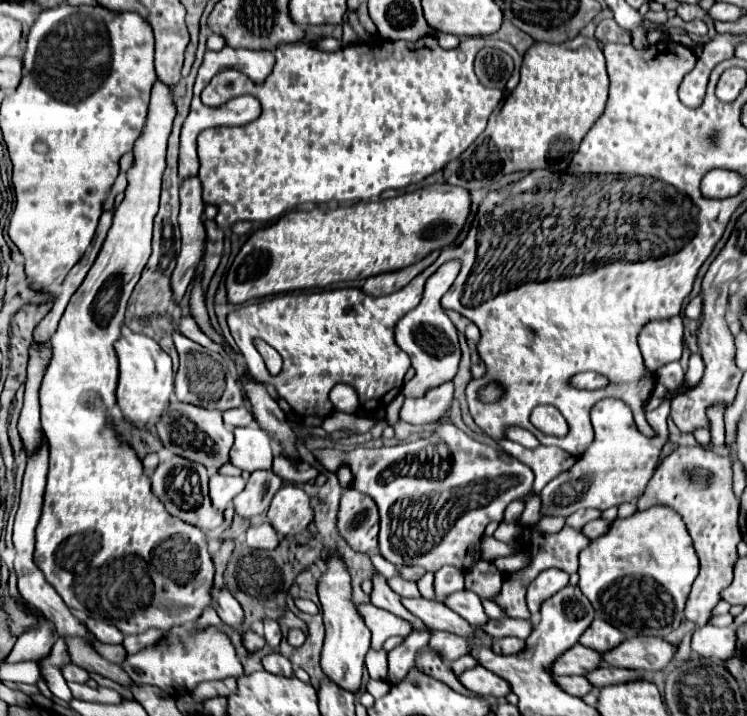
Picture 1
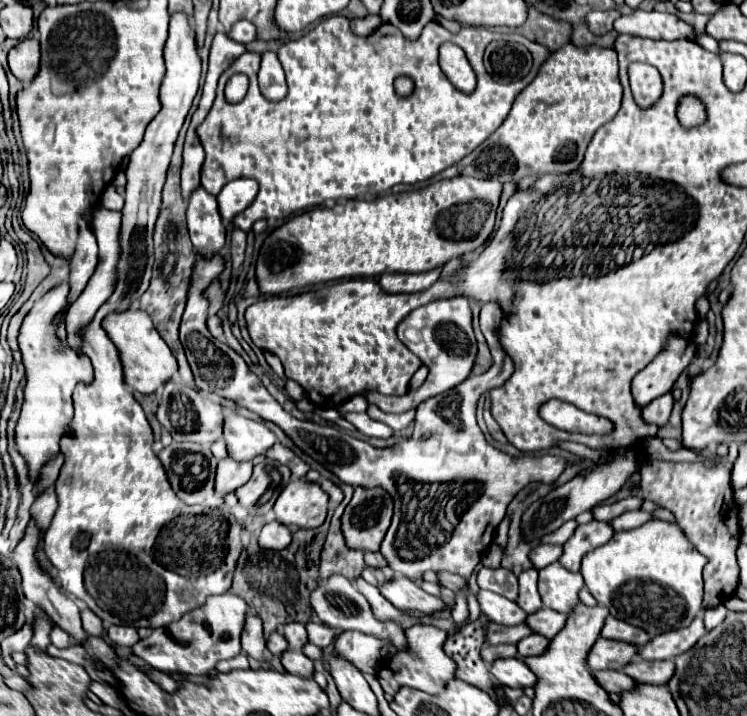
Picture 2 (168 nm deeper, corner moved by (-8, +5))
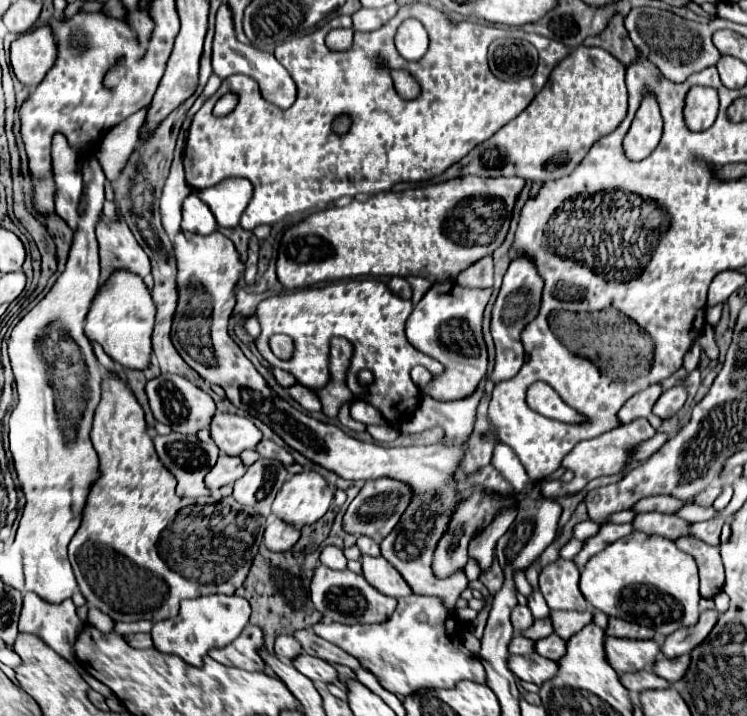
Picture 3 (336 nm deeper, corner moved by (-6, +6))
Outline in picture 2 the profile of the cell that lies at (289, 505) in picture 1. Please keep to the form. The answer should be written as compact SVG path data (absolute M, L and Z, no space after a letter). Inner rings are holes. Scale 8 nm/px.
M302 478L302 480L290 482L280 492L280 496L278 496L276 504L274 504L274 514L276 514L278 522L286 524L294 533L299 528L318 528L324 522L324 518L326 518L326 504L328 504L328 496L320 488L320 484L308 482L306 478Z

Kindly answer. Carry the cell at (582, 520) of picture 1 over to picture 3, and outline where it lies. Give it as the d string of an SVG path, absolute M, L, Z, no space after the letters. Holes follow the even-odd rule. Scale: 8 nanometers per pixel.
M658 495L658 497L646 497L646 499L638 501L634 505L634 511L638 511L638 513L658 511L658 513L666 513L666 515L676 515L682 507L684 507L684 501L666 497L666 495Z

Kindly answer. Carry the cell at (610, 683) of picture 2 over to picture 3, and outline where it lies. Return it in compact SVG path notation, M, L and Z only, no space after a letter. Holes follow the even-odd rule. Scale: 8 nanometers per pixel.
M638 671L638 673L624 673L620 675L622 683L632 691L632 693L642 693L648 689L670 689L672 683L658 677L654 671Z

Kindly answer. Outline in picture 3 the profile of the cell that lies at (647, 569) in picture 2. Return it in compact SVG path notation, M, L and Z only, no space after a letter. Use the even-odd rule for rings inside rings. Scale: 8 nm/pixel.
M634 531L594 555L582 569L580 591L594 609L608 617L620 617L652 627L660 639L680 627L698 623L700 615L696 561L690 561L688 553L682 553L674 541L660 535Z

